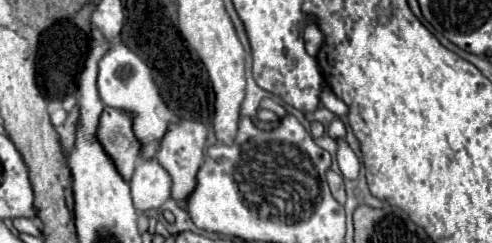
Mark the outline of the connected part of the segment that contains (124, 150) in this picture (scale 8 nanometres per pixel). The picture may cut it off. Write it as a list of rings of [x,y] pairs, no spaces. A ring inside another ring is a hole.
[[[105,108],[97,136],[101,138],[105,152],[117,162],[117,170],[121,170],[125,180],[129,180],[139,158],[139,142],[131,130],[131,118],[121,110]]]

